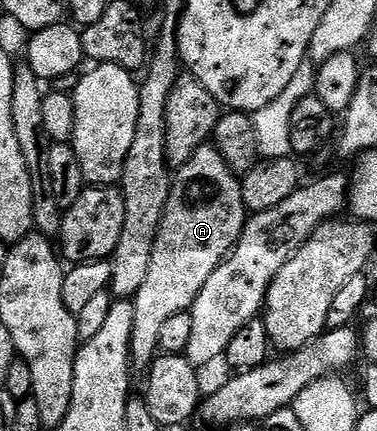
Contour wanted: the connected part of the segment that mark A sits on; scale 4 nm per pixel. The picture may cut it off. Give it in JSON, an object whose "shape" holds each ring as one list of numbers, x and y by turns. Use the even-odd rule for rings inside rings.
{"shape":[[209,143,198,147,194,155,181,169,175,170,174,180,168,190,168,202,160,220,160,230,154,243,154,255,150,259,150,271,138,287,132,301,134,307,134,327,130,331,128,355,133,366,140,371,147,370,156,360,160,344,158,338,162,336,163,325,179,313,187,313,192,308,194,299,198,299,198,291,206,287,206,279,214,275,214,271,224,261,236,246,236,240,244,233,246,210,242,199,241,178,230,171,230,167,216,146]]}

